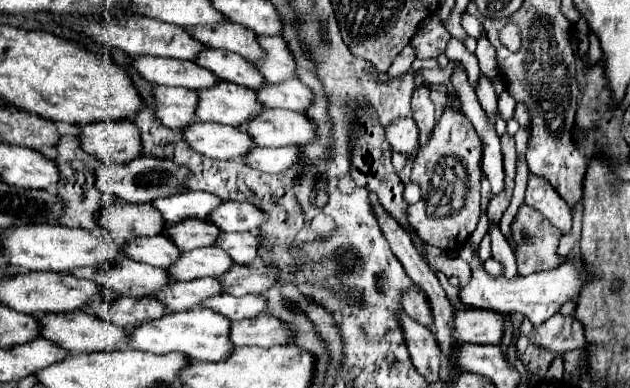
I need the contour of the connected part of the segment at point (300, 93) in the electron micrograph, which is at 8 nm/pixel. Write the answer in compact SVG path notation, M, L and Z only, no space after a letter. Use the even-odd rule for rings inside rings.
M289 79L281 83L263 83L255 89L255 95L263 107L281 107L291 111L303 111L313 97L311 91L299 79Z

